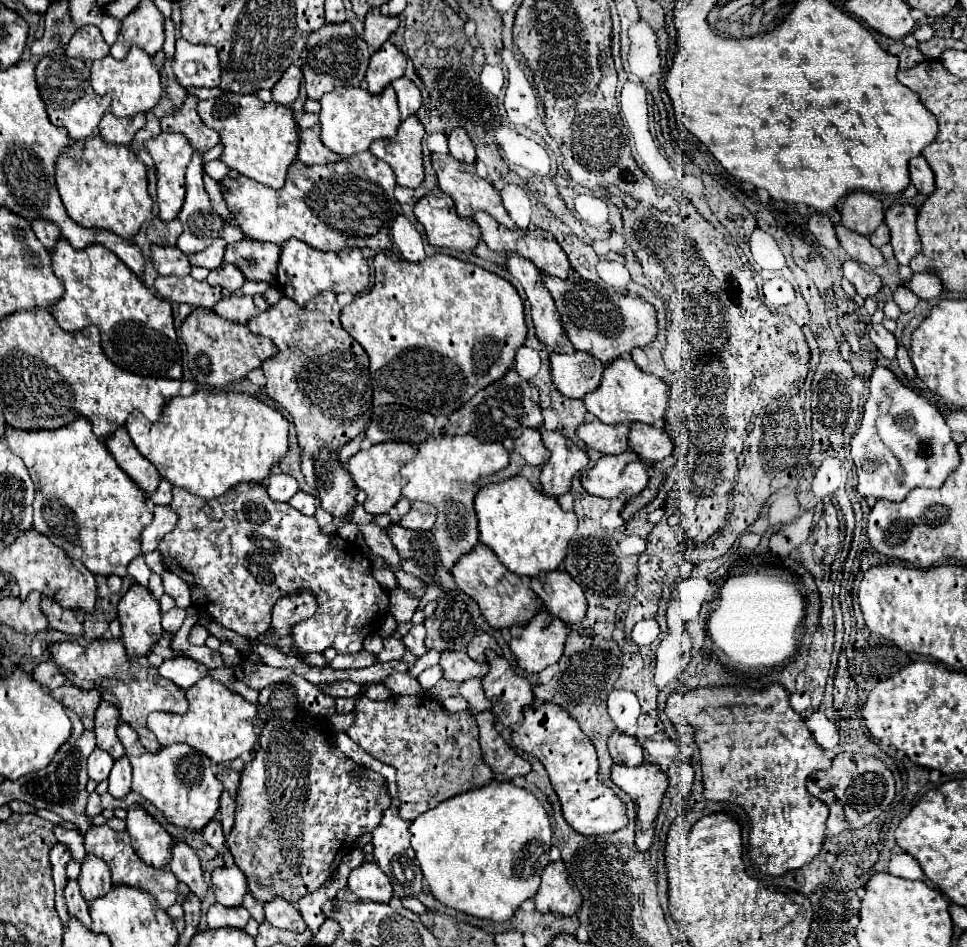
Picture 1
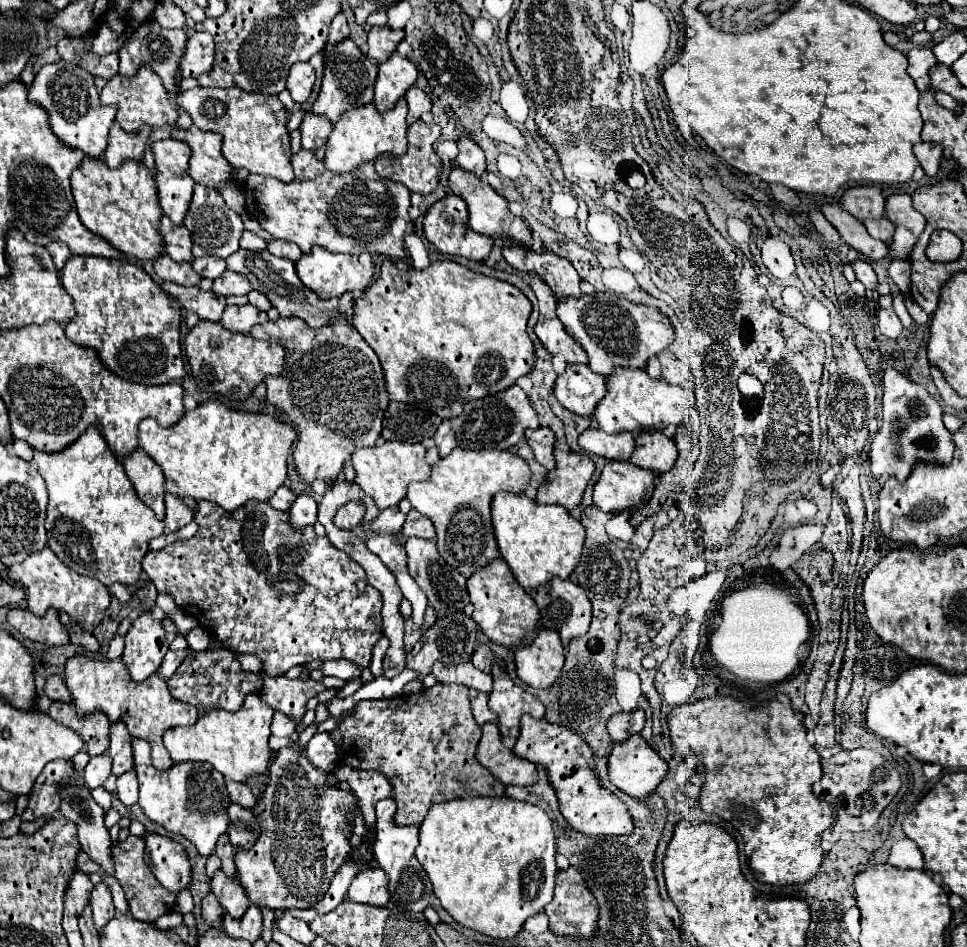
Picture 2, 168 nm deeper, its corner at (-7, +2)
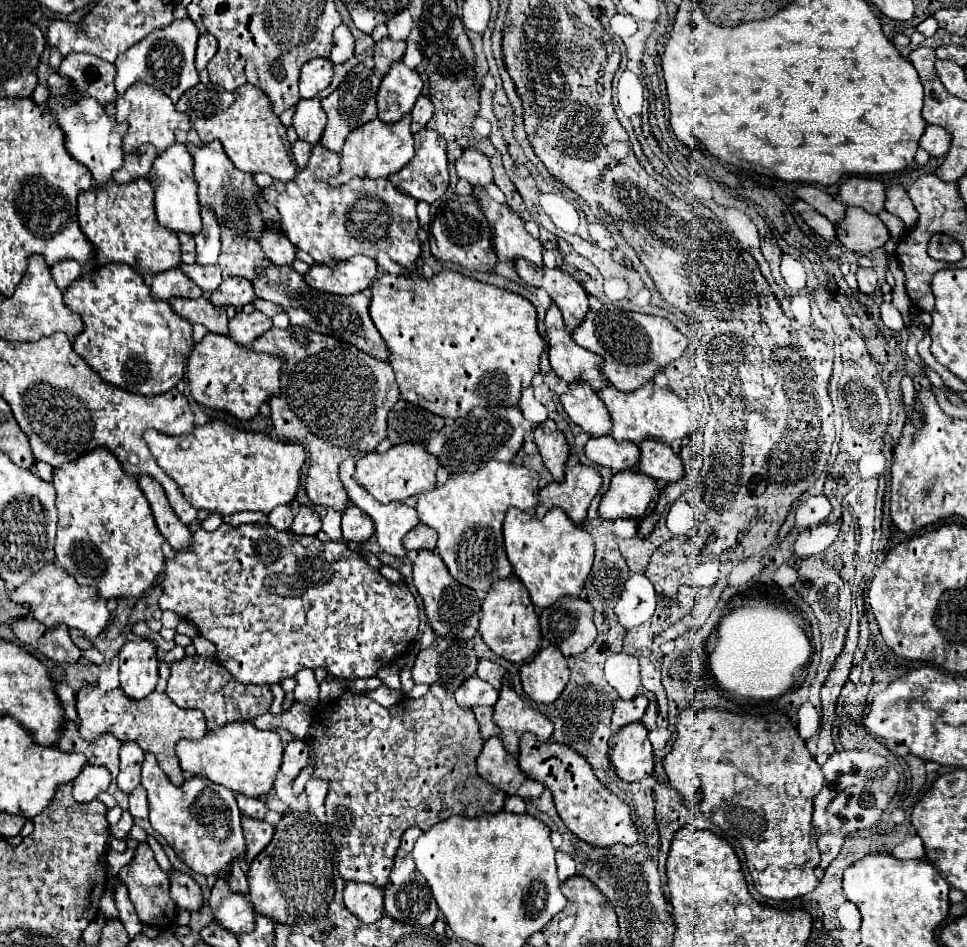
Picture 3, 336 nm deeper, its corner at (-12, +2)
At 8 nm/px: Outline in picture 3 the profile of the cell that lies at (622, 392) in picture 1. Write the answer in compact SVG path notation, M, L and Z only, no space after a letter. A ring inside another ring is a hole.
M654 381L644 383L640 389L632 393L618 391L616 387L604 387L598 391L598 397L606 403L610 415L612 415L612 437L620 441L632 441L640 445L646 439L654 439L660 443L670 445L674 439L684 439L692 435L692 431L698 427L696 413L688 407L688 401L684 397L678 397L670 389L662 389L654 385Z

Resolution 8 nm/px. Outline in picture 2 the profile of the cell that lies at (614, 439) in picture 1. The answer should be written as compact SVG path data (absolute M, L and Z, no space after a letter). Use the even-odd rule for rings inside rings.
M585 429L579 435L579 445L595 455L607 457L611 461L627 461L633 453L633 435L631 433L605 433L597 429Z

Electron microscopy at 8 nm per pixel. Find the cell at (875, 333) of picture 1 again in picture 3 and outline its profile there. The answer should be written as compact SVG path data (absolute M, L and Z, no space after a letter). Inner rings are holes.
M882 303L880 305L880 313L882 313L882 321L886 323L886 327L890 327L894 331L902 331L904 329L902 315L900 315L900 311L892 303Z

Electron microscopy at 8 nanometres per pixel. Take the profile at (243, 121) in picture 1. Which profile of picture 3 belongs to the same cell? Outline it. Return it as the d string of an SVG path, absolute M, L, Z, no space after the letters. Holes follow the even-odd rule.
M198 83L188 89L176 103L176 111L186 113L202 143L220 141L226 155L240 171L268 173L278 181L292 181L296 177L296 163L286 141L286 127L272 113L268 97L254 85L242 85L236 91L226 91L214 83Z

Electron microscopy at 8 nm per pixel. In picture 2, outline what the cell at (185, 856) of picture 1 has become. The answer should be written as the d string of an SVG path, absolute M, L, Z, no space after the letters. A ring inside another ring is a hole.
M207 893L203 897L203 917L205 917L205 921L211 923L211 925L215 925L215 927L219 927L217 921L221 919L221 915L223 915L223 909L221 909L219 901L215 901L213 893Z

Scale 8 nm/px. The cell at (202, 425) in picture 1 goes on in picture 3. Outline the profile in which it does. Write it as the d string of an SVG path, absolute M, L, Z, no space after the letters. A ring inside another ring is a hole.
M208 421L204 427L194 427L190 435L164 435L154 429L144 433L152 455L158 465L178 483L184 497L194 509L204 509L220 515L232 515L236 511L260 511L270 513L278 505L290 505L296 499L300 485L300 473L306 463L306 451L300 443L276 443L262 433L248 433L230 427L224 421Z

